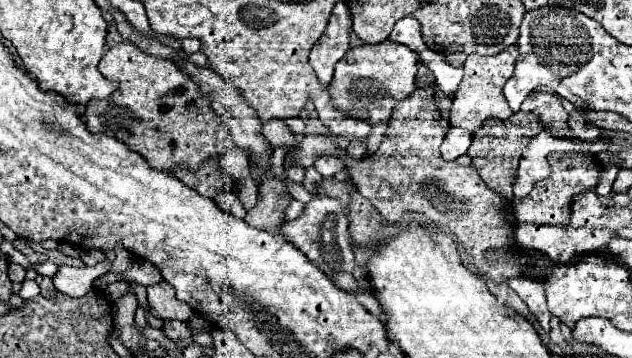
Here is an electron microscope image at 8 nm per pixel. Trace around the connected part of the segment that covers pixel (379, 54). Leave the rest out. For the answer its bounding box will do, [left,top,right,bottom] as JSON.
[330,39,416,125]

